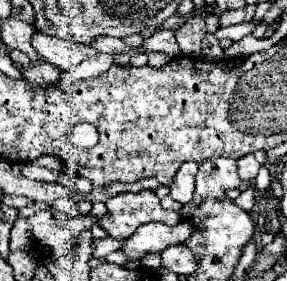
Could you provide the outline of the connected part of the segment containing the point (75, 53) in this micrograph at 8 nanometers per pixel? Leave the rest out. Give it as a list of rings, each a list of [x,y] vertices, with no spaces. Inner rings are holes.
[[[39,30],[33,32],[31,46],[35,48],[35,52],[41,58],[61,66],[67,72],[75,70],[83,62],[83,58],[89,58],[89,56],[97,54],[97,50],[87,46],[87,44],[73,44],[73,42],[63,40],[63,38],[47,36],[47,34],[39,32]]]

